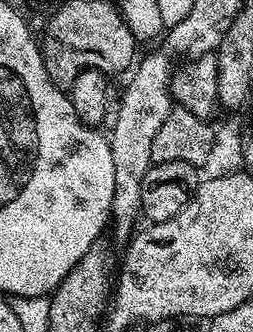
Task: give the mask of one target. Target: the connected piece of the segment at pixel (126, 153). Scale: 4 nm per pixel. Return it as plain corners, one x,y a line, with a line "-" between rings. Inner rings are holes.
149,52
140,57
136,65
137,73
129,80
125,93
121,96
121,105
117,108
117,117
113,120
113,129
107,135
111,146
111,162
115,164
115,194
111,213
111,232
122,242
128,241
138,227
139,209
141,207
141,179
147,174
151,158
151,142
159,126
169,117
171,111
171,73
172,64
161,52

